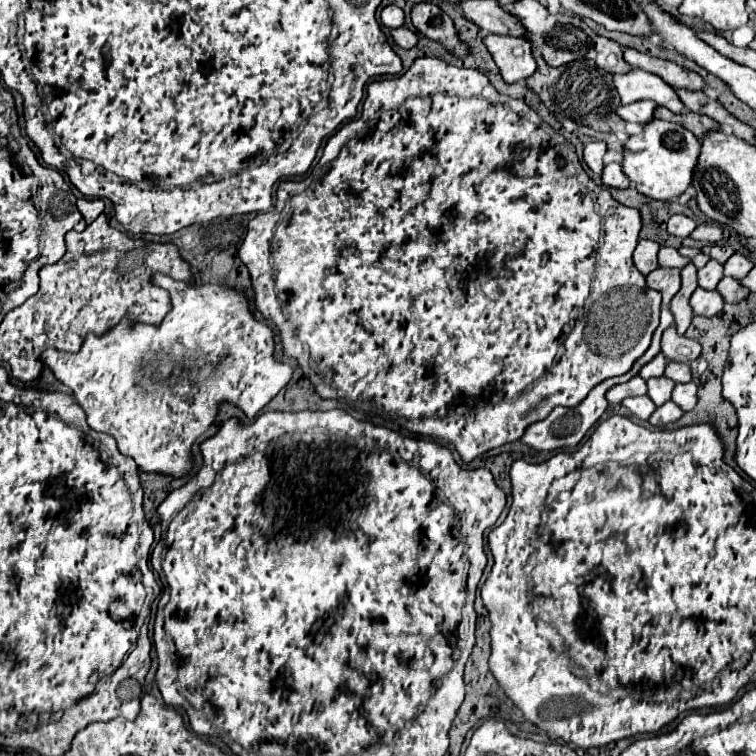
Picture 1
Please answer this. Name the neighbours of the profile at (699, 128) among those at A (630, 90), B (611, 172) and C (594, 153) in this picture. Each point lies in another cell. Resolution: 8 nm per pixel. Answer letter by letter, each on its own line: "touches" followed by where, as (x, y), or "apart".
A: touches (669, 109)
B: apart
C: apart

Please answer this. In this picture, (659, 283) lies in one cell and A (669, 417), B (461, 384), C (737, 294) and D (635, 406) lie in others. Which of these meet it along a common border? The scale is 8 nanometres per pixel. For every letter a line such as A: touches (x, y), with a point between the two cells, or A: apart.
A: apart
B: touches (654, 290)
C: apart
D: apart

